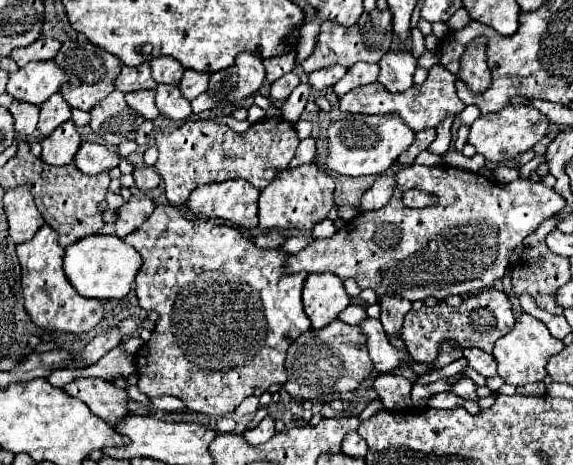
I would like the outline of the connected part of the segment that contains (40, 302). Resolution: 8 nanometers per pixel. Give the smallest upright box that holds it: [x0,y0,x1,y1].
[17,224,105,334]

